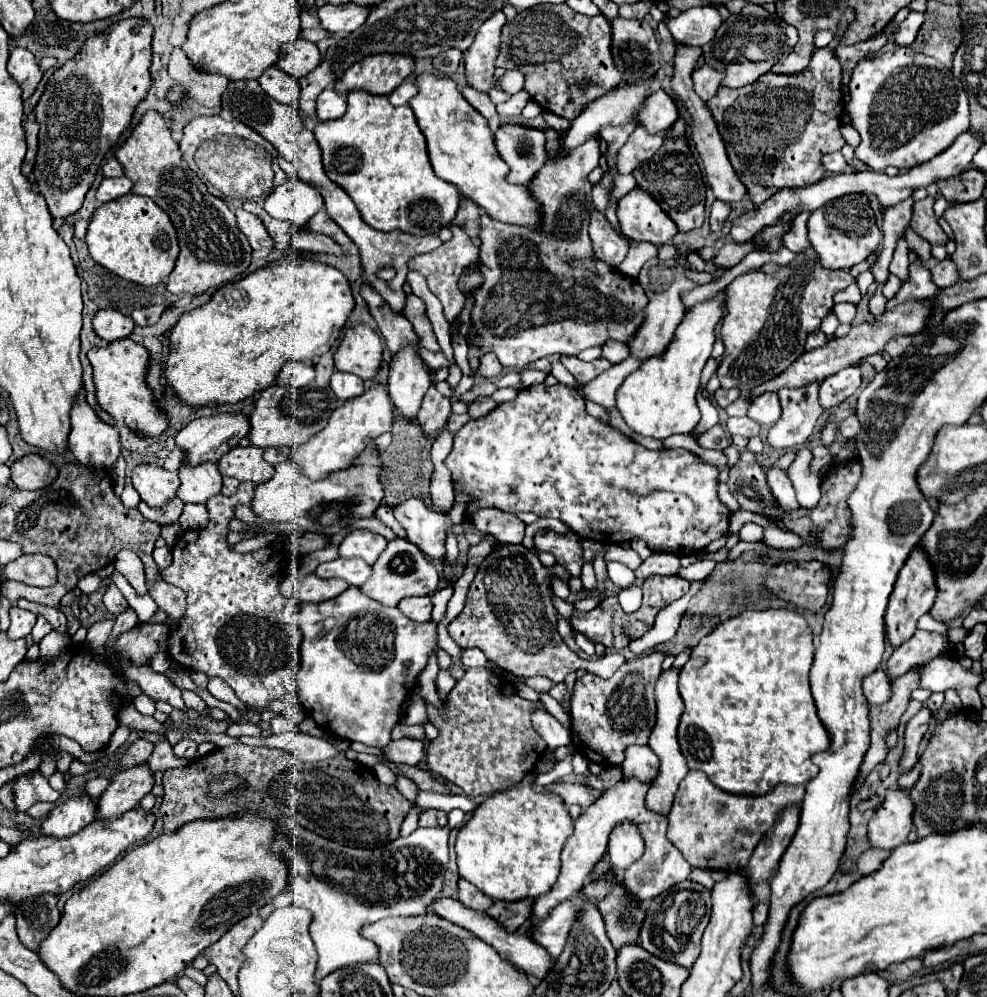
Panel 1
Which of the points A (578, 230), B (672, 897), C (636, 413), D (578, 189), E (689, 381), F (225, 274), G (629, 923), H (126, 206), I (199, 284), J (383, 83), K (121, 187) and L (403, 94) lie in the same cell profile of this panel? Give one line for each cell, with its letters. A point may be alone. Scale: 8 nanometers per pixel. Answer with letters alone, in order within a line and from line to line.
A D
B
C E
F I
G
H
J
K
L

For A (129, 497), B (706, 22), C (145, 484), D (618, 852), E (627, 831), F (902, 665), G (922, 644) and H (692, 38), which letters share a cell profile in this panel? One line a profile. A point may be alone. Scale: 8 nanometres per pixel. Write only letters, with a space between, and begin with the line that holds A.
A
B H
C
D E
F G

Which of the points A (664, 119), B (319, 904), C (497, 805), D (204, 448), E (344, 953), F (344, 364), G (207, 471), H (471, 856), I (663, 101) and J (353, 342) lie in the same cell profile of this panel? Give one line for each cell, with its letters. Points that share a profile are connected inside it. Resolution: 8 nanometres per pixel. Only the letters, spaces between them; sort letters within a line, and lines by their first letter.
A I
B E
C H
D
F J
G

